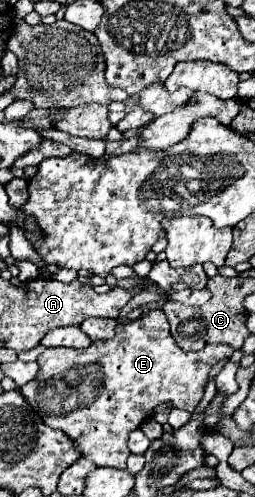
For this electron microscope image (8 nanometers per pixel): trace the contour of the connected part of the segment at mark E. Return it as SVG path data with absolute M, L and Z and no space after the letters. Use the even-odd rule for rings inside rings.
M149 309L141 319L117 323L115 331L113 339L95 341L83 351L71 347L45 349L37 359L39 375L21 387L23 397L41 419L51 429L65 431L69 439L81 445L81 457L97 467L125 467L127 437L153 415L155 407L167 403L193 413L203 399L213 365L235 353L225 343L185 353L171 337L167 317L159 309ZM71 385L81 385L81 393L73 393Z

